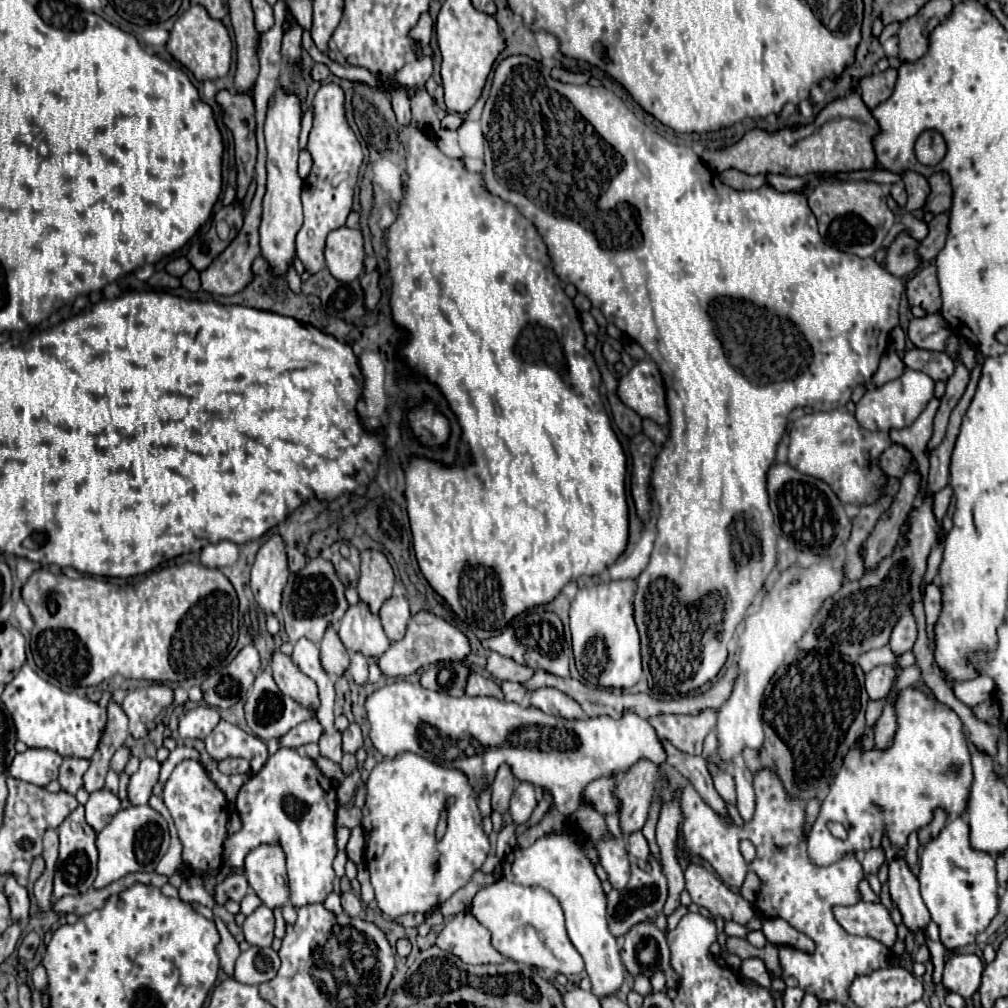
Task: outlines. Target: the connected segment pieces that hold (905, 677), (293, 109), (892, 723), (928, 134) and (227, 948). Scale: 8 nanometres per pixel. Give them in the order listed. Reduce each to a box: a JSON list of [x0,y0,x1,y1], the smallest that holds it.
[[895,667,921,690],[260,88,302,274],[872,692,898,750],[914,130,946,166],[214,918,240,976]]

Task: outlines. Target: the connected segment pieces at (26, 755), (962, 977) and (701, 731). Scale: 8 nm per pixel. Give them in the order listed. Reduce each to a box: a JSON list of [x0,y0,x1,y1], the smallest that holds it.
[[10,748,62,786],[944,954,984,998],[650,710,716,754]]

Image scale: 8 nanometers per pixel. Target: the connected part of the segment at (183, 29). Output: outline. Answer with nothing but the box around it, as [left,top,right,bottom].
[166,4,232,80]

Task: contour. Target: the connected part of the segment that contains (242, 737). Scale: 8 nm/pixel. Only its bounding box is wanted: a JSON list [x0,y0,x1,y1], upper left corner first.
[204,720,268,772]

